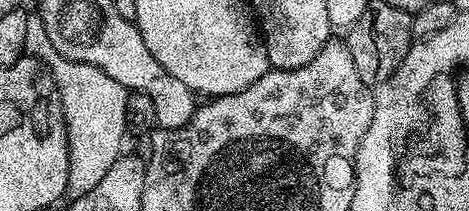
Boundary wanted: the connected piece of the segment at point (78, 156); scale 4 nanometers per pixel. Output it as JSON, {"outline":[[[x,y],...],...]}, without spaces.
{"outline":[[[38,16],[28,17],[25,48],[28,57],[47,65],[59,91],[63,120],[67,123],[67,149],[69,150],[67,192],[82,194],[93,190],[93,186],[97,186],[97,182],[101,182],[101,178],[109,174],[113,162],[117,162],[124,151],[123,136],[128,135],[125,102],[129,93],[121,86],[121,82],[113,82],[113,78],[109,78],[109,74],[105,74],[97,66],[73,62],[57,54]]]}

